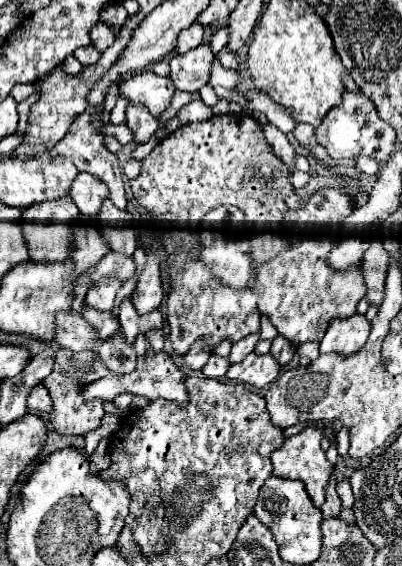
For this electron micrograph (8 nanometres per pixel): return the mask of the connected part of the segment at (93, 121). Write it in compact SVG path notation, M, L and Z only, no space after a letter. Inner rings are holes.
M102 110L78 114L78 116L74 118L70 130L66 132L66 136L64 136L56 146L50 148L50 154L52 154L52 156L66 156L66 158L70 158L70 160L76 164L76 168L78 168L80 172L90 172L90 174L94 174L94 176L100 176L100 180L104 180L106 186L110 188L110 200L112 200L118 208L126 210L124 182L122 182L122 172L120 172L120 166L118 166L118 158L116 158L116 154L112 154L112 152L106 148L106 142L104 142L106 136L100 132L100 128L104 126L102 114L104 114Z

